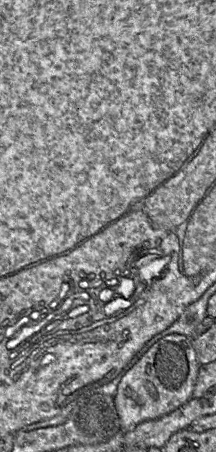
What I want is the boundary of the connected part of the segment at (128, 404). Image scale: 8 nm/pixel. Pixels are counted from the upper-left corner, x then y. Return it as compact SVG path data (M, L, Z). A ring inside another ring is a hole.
M168 334L155 342L123 375L117 386L114 404L121 431L160 418L192 398L200 363L192 339L182 334Z

